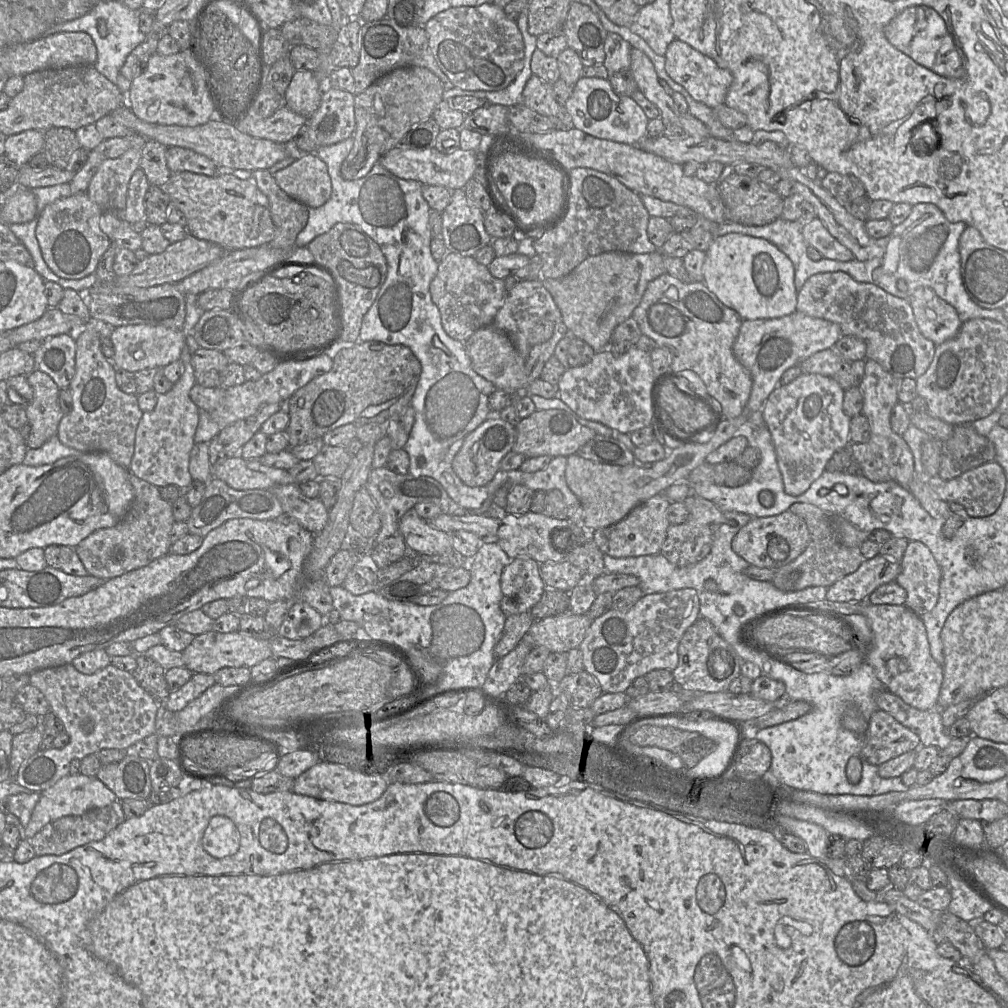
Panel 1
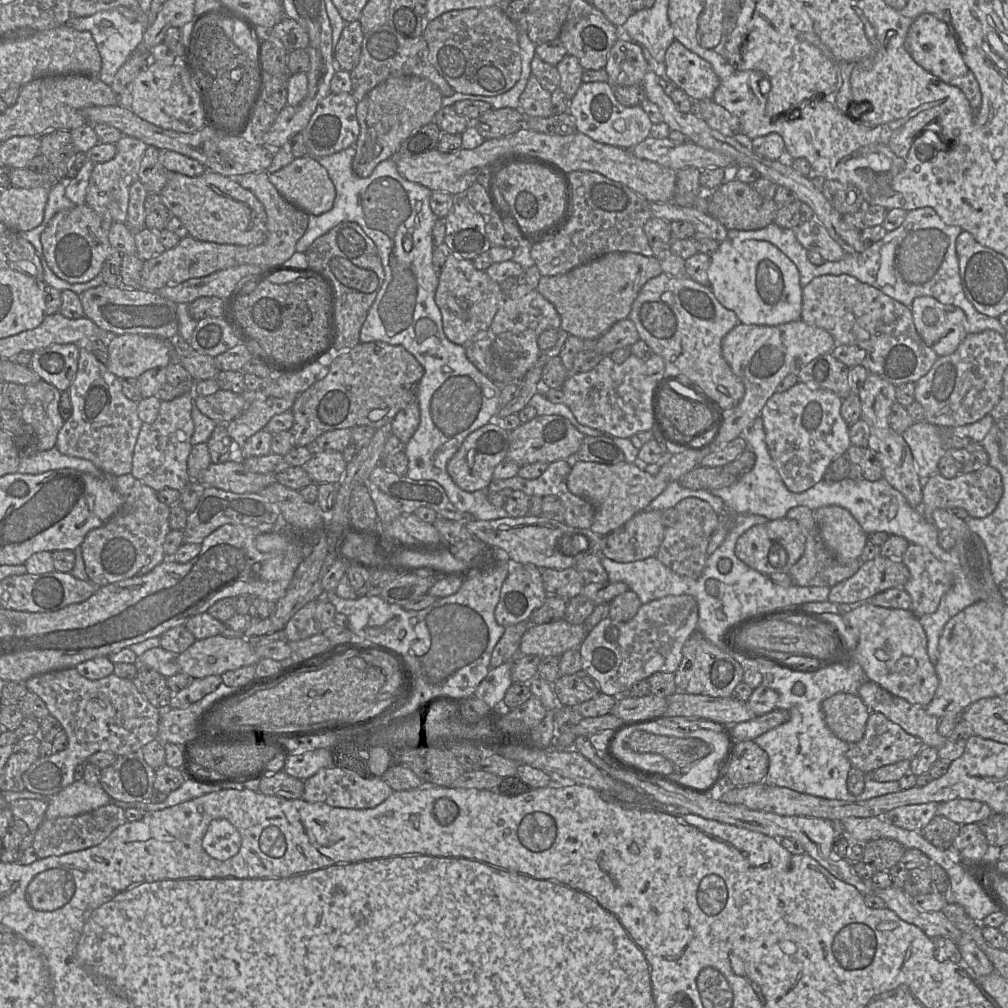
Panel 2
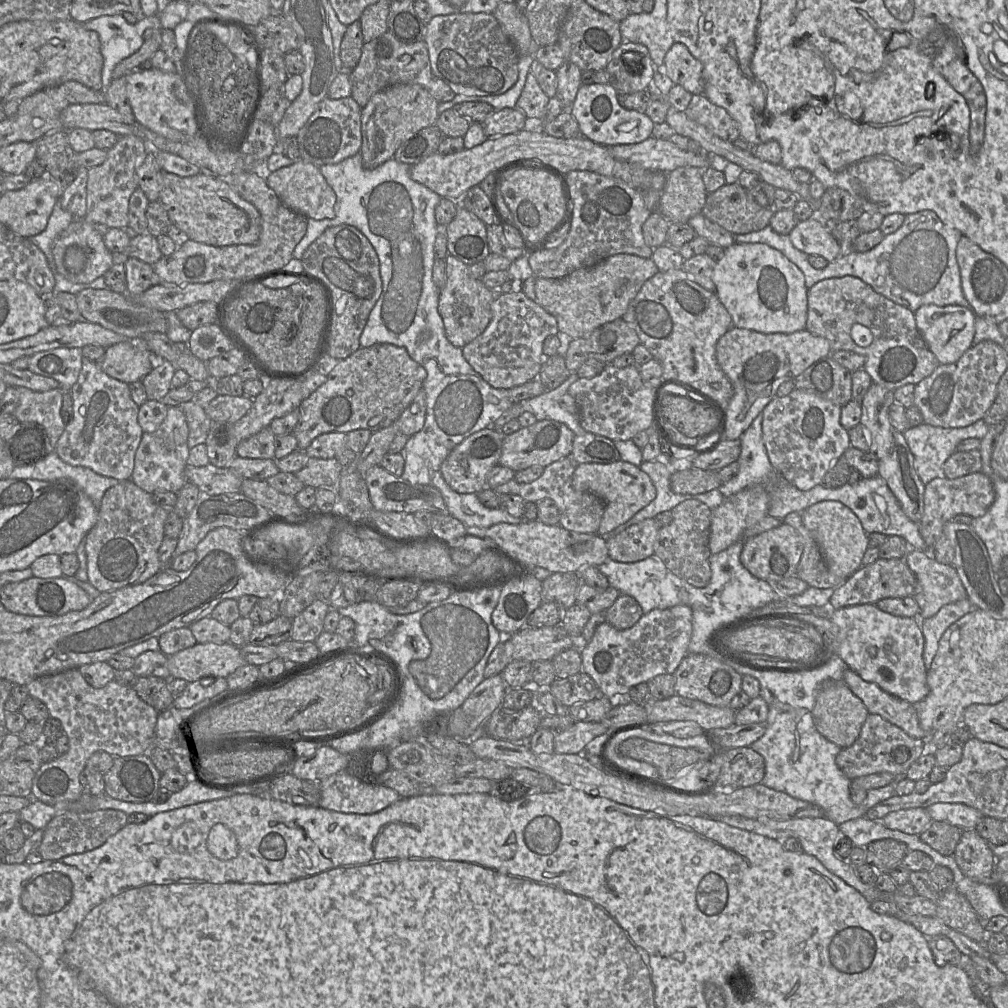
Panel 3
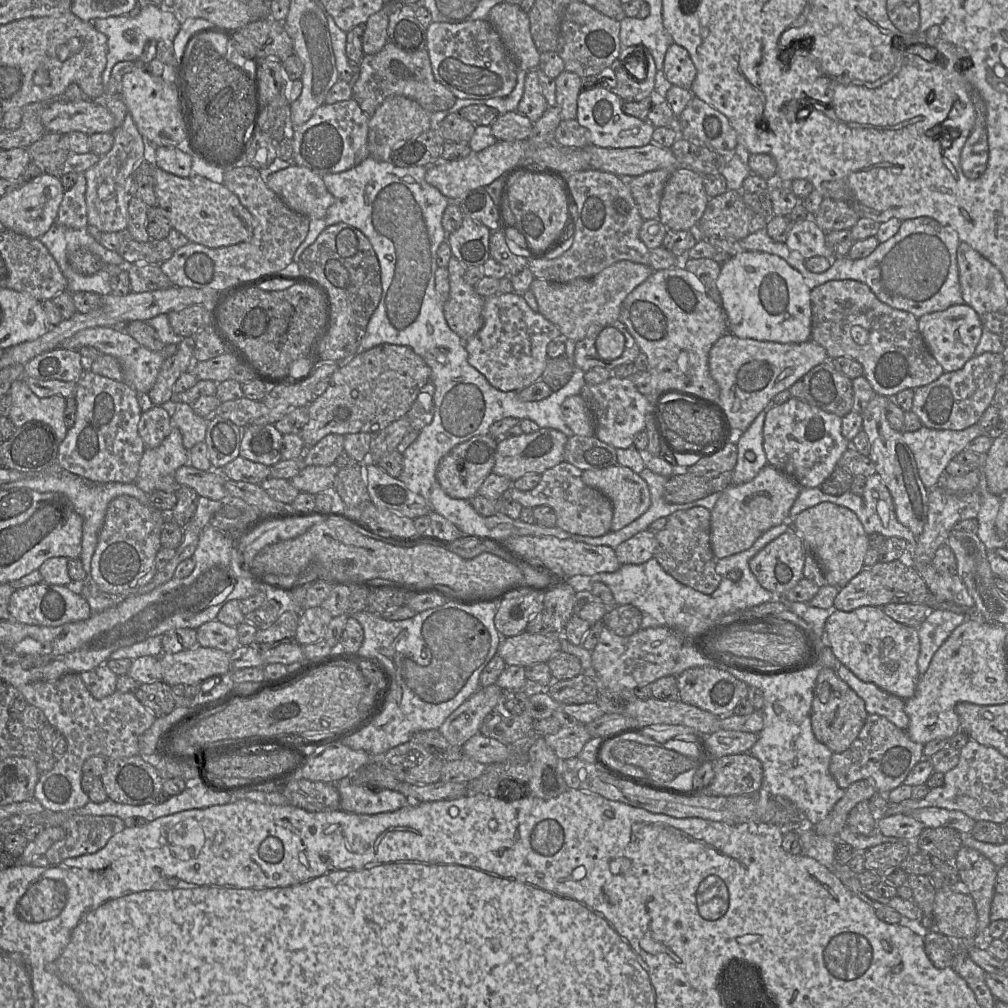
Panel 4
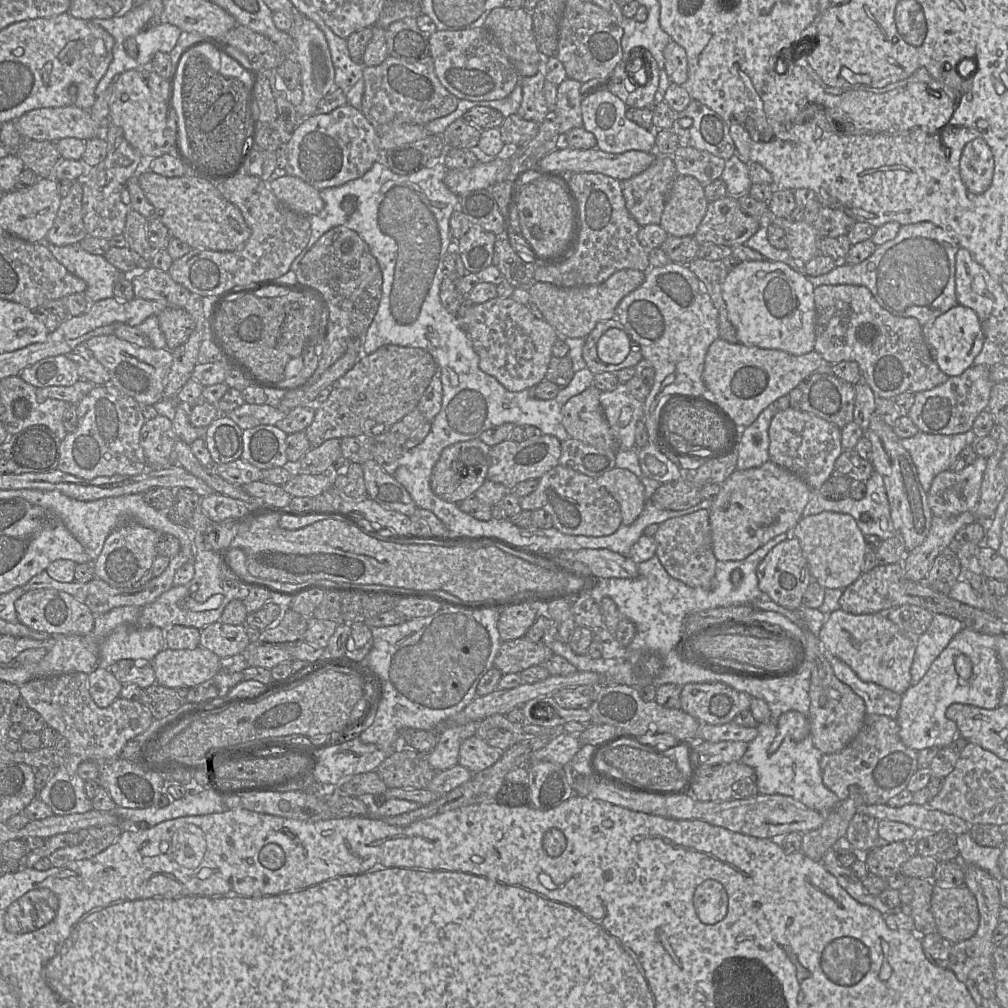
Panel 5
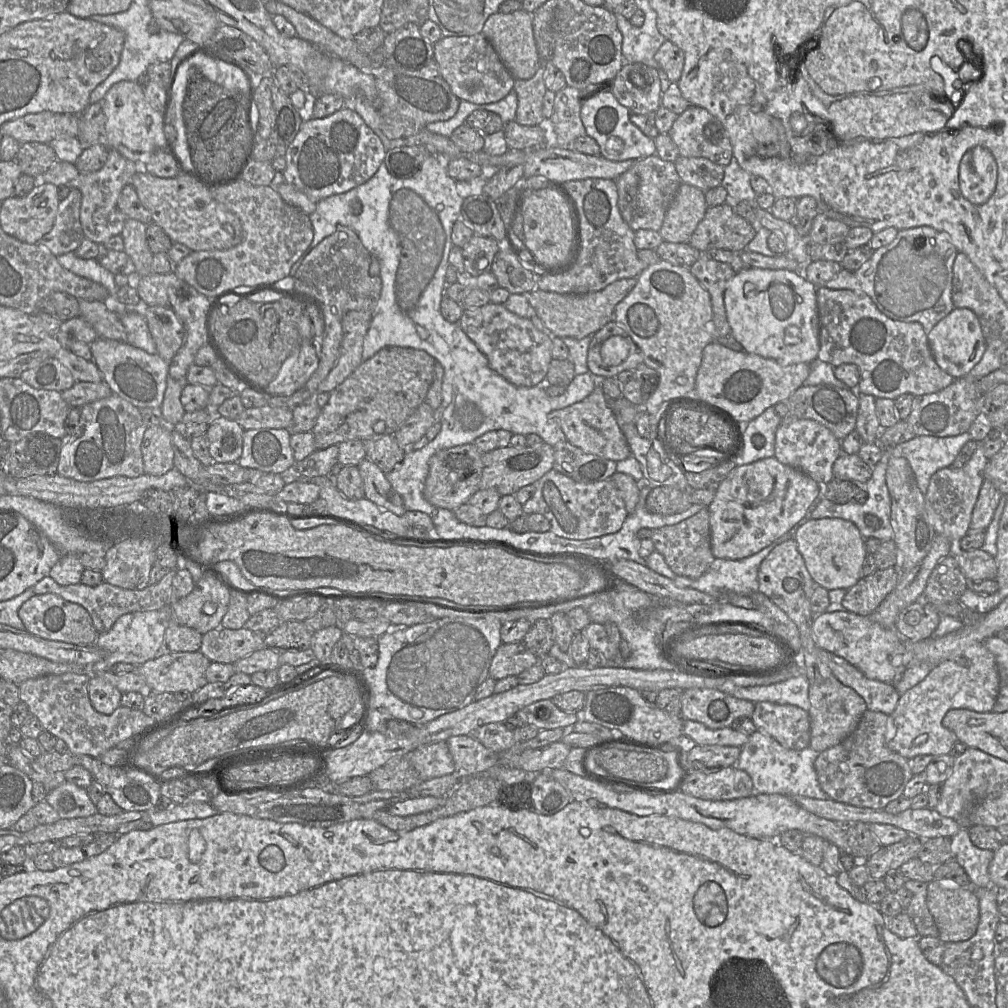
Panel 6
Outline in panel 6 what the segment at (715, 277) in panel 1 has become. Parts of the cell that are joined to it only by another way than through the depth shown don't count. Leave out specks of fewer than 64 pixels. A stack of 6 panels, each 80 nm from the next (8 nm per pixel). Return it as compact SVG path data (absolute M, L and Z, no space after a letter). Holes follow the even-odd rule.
M747 267L736 273L724 292L726 317L733 336L744 351L777 361L782 366L811 363L819 352L819 318L816 286L800 272Z

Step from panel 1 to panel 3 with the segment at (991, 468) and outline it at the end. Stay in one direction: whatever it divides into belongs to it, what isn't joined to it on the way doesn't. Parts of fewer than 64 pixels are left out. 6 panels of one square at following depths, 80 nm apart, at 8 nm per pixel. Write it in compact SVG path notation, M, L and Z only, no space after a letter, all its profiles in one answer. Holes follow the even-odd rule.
M976 472L955 479L936 477L925 485L924 510L919 529L927 547L931 549L943 534L946 522L959 514L972 518L983 516L995 500L995 490L991 479L983 472Z

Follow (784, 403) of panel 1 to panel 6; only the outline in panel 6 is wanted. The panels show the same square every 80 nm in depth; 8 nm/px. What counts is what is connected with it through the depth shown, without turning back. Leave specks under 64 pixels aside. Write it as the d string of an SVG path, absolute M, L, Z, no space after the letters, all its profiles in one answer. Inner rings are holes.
M787 416L782 419L775 433L774 457L780 463L807 474L817 483L828 483L834 478L833 464L841 453L841 441L828 428L814 420Z

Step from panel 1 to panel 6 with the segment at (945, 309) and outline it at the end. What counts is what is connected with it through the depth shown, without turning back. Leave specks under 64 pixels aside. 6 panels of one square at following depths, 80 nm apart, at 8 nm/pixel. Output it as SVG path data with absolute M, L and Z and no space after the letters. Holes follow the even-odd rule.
M954 308L932 328L927 339L936 363L955 379L968 376L987 348L978 317L967 308Z

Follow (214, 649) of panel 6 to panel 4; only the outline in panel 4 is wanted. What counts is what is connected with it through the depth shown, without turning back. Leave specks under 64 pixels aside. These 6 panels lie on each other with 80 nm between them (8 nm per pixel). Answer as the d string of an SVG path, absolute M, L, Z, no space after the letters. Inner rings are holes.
M216 619L202 624L196 633L198 645L202 647L220 649L231 654L241 646L236 627Z

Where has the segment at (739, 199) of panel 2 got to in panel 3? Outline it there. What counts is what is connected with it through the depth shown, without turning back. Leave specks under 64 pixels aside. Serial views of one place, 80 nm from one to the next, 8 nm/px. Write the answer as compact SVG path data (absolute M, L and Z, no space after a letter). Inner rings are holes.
M725 183L708 193L702 214L733 235L764 229L775 209L760 206L739 183Z

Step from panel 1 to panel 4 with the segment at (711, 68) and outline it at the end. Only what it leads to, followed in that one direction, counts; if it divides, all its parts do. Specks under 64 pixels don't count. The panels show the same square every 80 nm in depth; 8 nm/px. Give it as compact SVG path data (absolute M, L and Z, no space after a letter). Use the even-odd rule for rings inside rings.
M675 42L665 54L663 72L672 85L687 89L690 89L697 74L688 51Z

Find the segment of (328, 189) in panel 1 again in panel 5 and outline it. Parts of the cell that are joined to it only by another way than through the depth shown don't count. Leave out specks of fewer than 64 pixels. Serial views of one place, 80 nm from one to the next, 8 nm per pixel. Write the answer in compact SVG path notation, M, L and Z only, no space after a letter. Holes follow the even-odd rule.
M287 174L268 180L268 186L282 204L298 214L315 215L324 207L320 191L299 177Z

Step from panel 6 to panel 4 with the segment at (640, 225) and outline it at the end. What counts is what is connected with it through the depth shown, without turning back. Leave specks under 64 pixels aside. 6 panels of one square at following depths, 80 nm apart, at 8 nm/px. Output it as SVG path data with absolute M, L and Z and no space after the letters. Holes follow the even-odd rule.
M659 169L625 179L643 220L659 218L660 201L670 175L670 170Z

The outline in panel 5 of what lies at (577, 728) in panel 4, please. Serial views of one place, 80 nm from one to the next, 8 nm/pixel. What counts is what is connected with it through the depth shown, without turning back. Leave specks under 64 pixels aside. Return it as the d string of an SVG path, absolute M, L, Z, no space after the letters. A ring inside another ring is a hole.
M563 732L534 752L528 764L547 761L564 767L569 765L581 746L577 734Z

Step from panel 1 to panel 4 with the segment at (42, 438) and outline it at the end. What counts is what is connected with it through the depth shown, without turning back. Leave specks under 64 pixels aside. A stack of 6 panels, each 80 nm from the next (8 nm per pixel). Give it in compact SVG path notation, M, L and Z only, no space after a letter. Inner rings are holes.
M22 378L12 383L8 394L12 400L8 417L15 428L29 422L40 422L52 429L59 444L64 440L68 431L64 422L66 398L60 395L39 398Z

